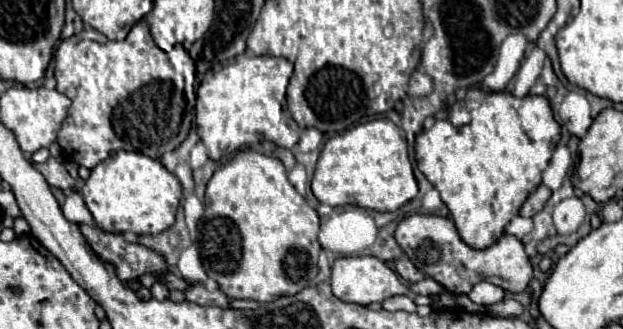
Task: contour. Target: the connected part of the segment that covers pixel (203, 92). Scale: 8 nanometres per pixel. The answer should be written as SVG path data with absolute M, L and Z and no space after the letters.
M235 56L227 66L223 66L215 74L207 74L197 90L197 106L195 106L195 124L201 136L201 142L207 146L207 154L213 160L219 160L223 154L235 152L239 148L257 144L263 140L263 130L269 122L277 122L277 130L273 130L273 142L285 148L295 146L299 142L301 130L293 122L287 112L283 114L285 88L293 74L293 64L283 57Z

